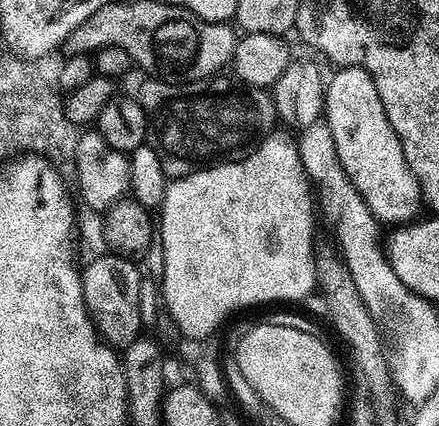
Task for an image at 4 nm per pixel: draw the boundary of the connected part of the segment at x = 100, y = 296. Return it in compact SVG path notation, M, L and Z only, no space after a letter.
M107 255L83 266L80 274L84 302L88 308L88 314L92 316L92 321L96 325L96 332L109 345L120 351L130 347L130 343L134 342L136 337L141 336L142 333L142 329L140 329L140 269L136 265L139 264L135 260Z

